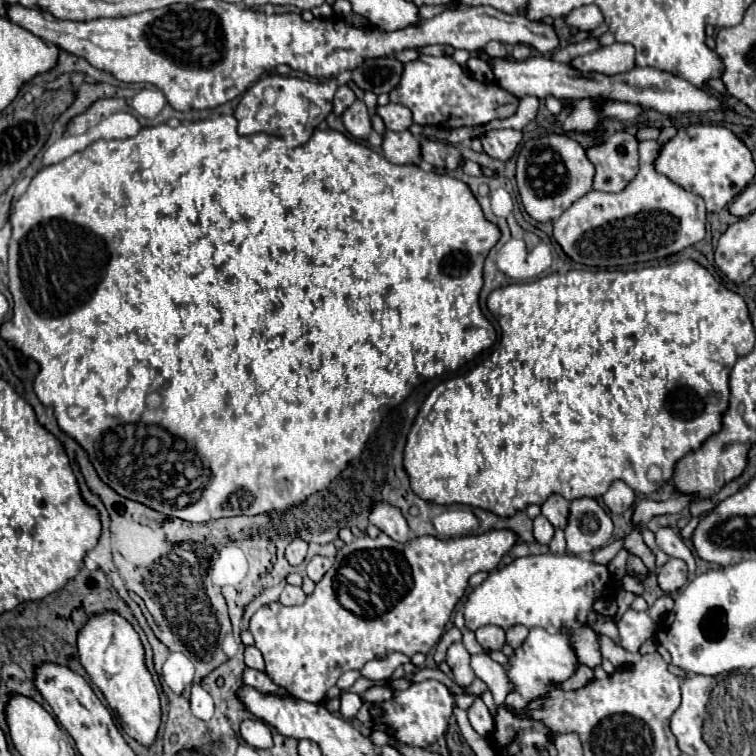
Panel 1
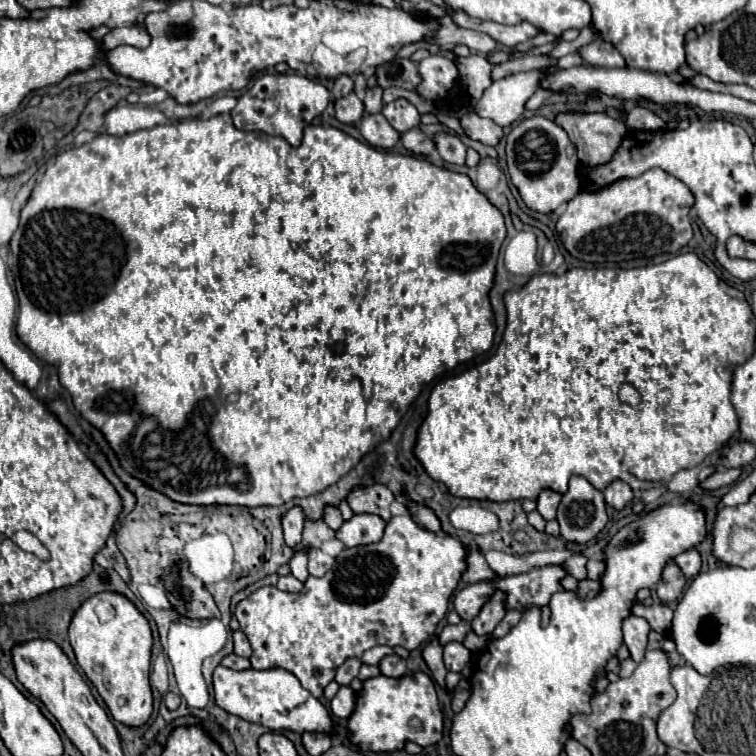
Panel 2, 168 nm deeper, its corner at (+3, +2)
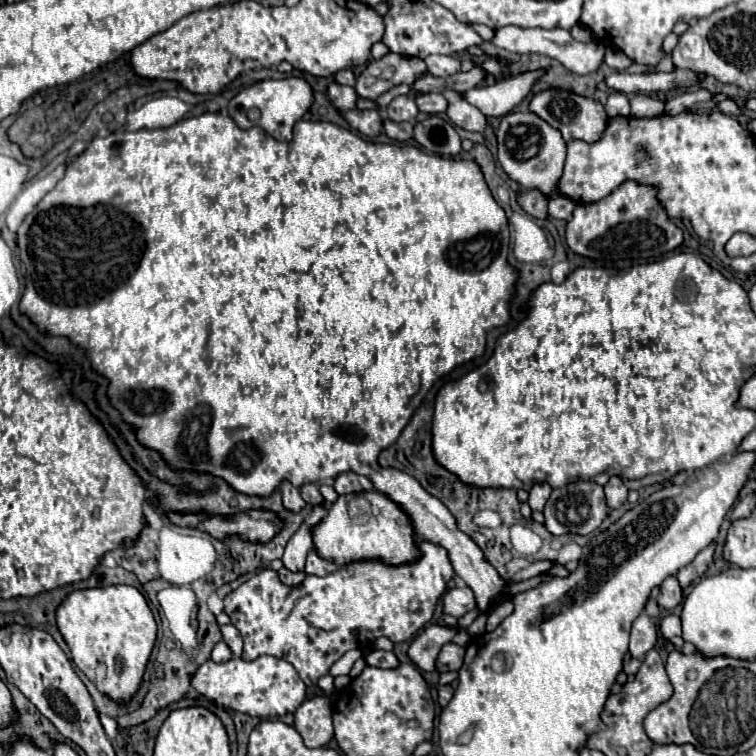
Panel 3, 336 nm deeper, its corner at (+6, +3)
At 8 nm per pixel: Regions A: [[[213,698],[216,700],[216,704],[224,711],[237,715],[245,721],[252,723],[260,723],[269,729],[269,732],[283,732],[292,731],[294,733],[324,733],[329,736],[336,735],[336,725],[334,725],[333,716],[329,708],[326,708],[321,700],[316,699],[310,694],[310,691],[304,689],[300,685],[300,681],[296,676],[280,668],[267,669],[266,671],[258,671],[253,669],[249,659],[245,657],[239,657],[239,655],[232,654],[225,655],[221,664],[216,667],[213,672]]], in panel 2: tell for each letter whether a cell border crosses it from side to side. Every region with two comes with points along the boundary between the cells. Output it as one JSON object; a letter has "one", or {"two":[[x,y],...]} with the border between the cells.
{"A":{"two":[[221,663],[223,666],[235,670],[252,668]]}}

